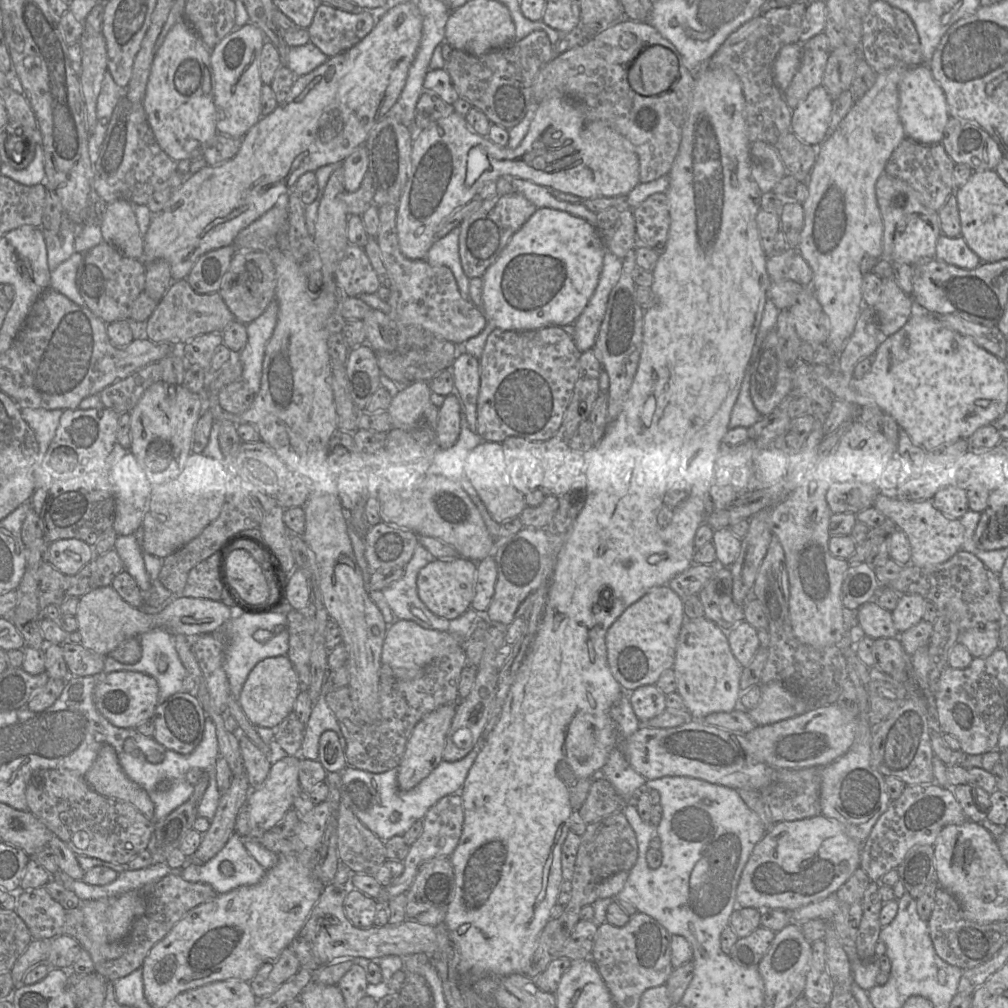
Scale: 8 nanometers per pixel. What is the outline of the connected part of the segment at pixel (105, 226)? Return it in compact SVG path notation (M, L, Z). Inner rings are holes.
M118 199L109 203L100 229L104 242L113 245L129 258L143 258L144 236L140 234L130 202Z

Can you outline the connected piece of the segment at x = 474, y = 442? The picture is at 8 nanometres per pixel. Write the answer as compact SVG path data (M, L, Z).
M461 405L461 431L454 446L438 450L428 469L428 474L442 475L445 478L459 482L464 476L464 465L467 456L484 440L469 429L463 405Z

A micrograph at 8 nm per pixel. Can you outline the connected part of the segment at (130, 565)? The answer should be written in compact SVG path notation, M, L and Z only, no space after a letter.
M135 535L118 536L114 549L122 561L123 570L134 578L142 592L147 592L150 589L149 576Z

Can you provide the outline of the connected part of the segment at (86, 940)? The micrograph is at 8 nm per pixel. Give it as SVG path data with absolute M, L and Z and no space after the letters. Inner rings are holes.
M168 874L146 892L145 913L135 920L127 940L112 944L101 944L93 941L85 925L83 912L79 907L66 910L62 934L74 937L82 948L90 954L95 972L108 982L113 982L142 967L151 948L162 940L187 912L214 899L217 895L217 892L209 884L192 883L184 880L181 876Z

